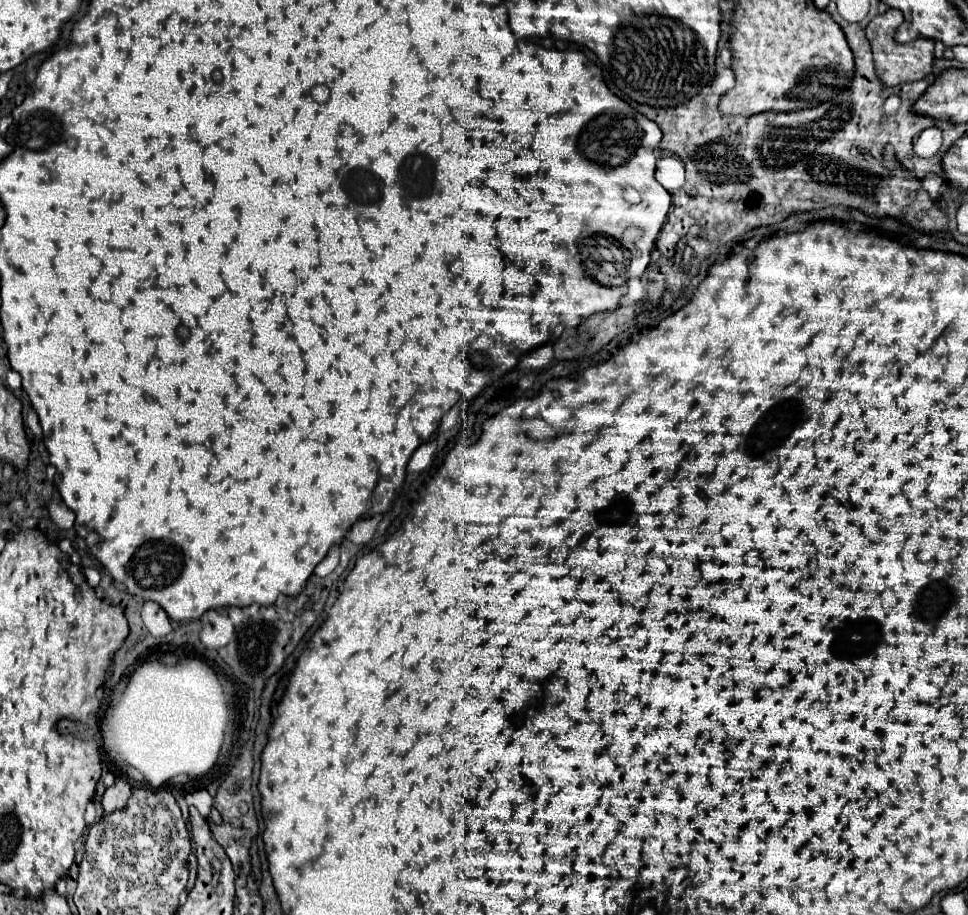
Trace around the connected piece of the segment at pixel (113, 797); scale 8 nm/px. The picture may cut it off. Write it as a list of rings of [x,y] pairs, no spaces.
[[[125,780],[115,782],[115,784],[113,784],[111,788],[107,788],[105,794],[103,794],[103,800],[101,800],[103,810],[105,810],[107,814],[111,814],[113,810],[123,808],[123,806],[127,804],[129,796],[131,796],[131,786],[129,786]]]

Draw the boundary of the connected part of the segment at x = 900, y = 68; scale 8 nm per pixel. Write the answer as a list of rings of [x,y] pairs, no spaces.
[[[889,8],[885,14],[875,16],[869,26],[867,26],[867,36],[871,40],[873,46],[873,58],[875,58],[875,70],[881,76],[881,80],[885,80],[885,86],[897,86],[903,82],[915,82],[915,80],[923,80],[927,78],[927,74],[931,74],[933,68],[933,48],[935,48],[935,40],[929,38],[917,38],[913,42],[907,44],[899,44],[895,40],[895,32],[901,26],[903,16],[901,12],[897,12],[895,8]]]

